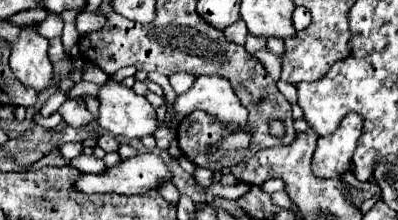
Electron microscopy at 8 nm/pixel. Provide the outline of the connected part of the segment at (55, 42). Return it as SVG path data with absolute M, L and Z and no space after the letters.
M52 38L50 40L48 56L50 56L52 62L58 62L58 60L64 60L66 58L66 52L64 52L64 46L62 46L62 40L60 38Z

